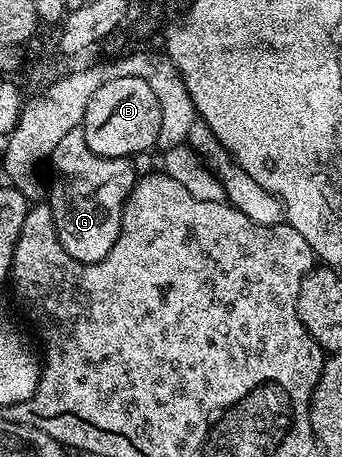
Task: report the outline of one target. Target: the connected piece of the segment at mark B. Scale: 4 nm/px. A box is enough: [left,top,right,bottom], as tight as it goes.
[83,76,161,156]

